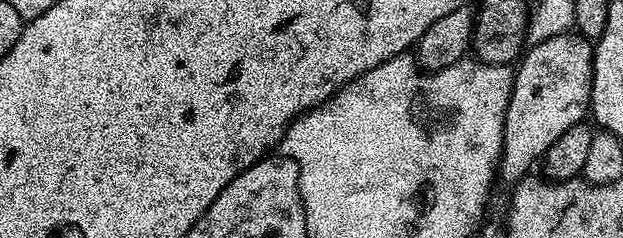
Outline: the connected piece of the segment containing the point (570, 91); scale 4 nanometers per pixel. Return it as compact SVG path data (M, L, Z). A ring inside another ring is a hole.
M567 32L537 42L531 49L533 50L528 55L525 53L519 59L515 67L512 94L508 98L508 109L504 112L503 149L498 174L501 179L504 177L508 184L515 184L525 177L531 171L528 169L541 161L550 144L571 125L583 123L590 110L593 43L579 33Z

